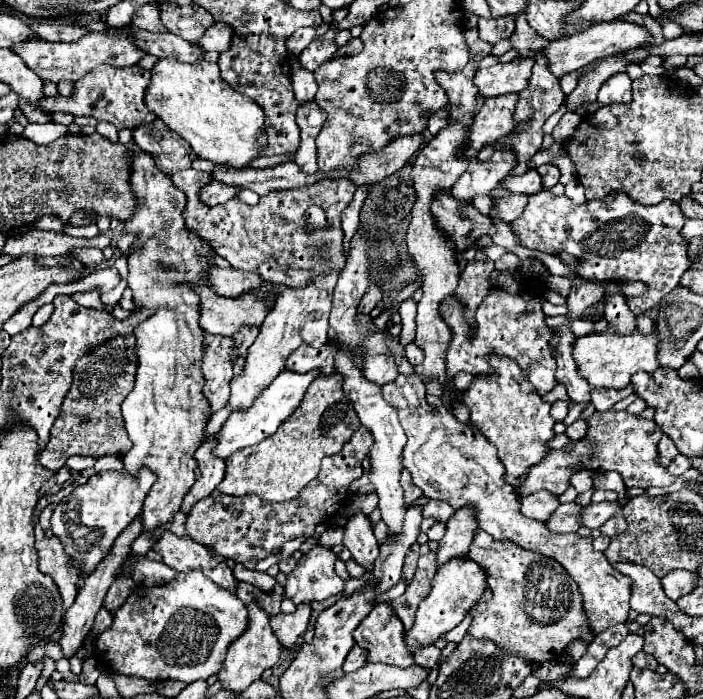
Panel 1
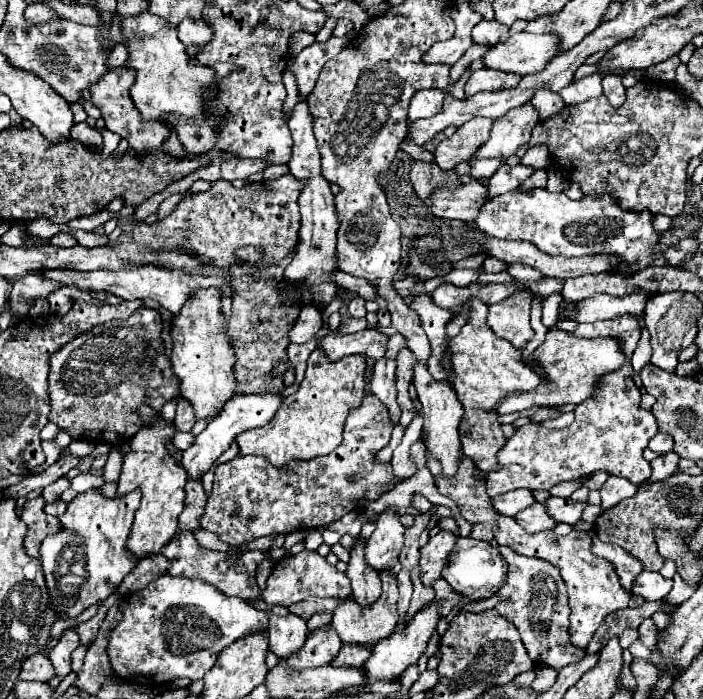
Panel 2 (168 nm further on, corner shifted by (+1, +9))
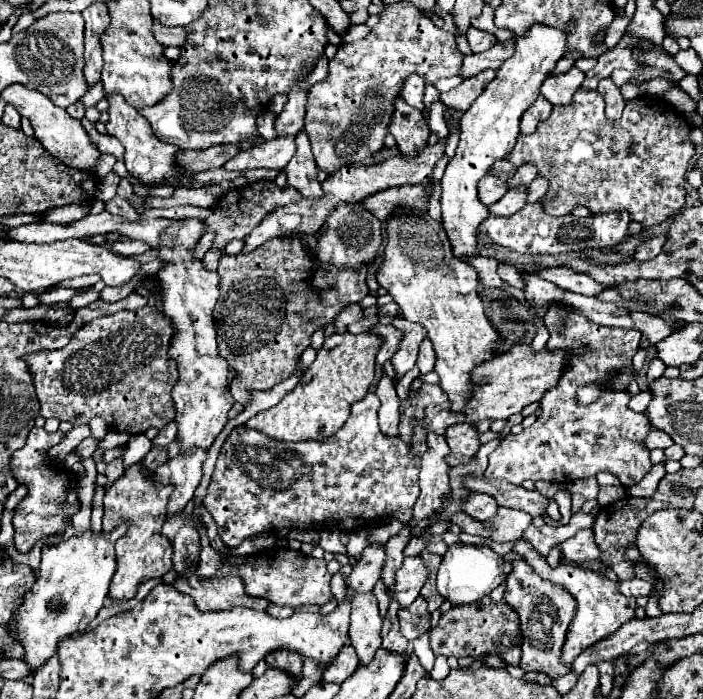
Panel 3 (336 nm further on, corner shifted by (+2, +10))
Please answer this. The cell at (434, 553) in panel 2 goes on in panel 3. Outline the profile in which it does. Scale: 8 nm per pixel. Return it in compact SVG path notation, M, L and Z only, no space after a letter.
M411 556L403 560L403 566L397 572L397 584L393 596L399 600L401 608L409 606L421 592L429 576L429 568L425 568L425 560L421 556Z

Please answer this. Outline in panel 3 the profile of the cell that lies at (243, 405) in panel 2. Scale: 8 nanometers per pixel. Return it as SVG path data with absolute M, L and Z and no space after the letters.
M193 448L193 452L187 452L187 454L177 454L175 458L171 458L169 462L165 462L163 466L157 468L157 476L161 476L161 484L175 484L175 490L169 498L169 512L167 516L171 514L177 514L179 510L185 508L185 504L193 498L199 482L201 482L201 476L203 476L203 462L207 458L207 450L205 448Z

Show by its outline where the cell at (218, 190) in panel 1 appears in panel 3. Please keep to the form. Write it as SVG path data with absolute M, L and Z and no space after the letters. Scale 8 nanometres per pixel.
M277 136L275 140L269 140L261 146L253 146L237 156L233 156L231 160L225 162L225 170L231 172L241 172L241 170L249 170L249 168L275 168L275 170L283 170L287 166L287 162L293 158L295 154L295 142L291 136Z

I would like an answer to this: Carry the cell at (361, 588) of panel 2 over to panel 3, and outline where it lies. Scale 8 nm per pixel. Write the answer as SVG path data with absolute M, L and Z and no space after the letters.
M353 592L351 598L351 646L357 650L361 664L373 660L381 646L381 616L373 592Z

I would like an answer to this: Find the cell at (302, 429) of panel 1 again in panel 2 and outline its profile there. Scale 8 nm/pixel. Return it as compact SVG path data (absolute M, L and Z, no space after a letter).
M314 349L308 359L308 369L304 381L298 391L282 401L282 409L278 409L274 421L270 425L248 429L236 437L240 445L240 453L262 455L274 467L286 465L292 459L314 459L318 455L328 455L342 441L344 421L350 409L358 407L364 397L364 373L366 373L366 357L350 355L338 361L326 361L322 349Z

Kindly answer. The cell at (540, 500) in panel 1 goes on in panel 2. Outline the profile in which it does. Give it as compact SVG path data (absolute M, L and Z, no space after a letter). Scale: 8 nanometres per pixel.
M516 489L516 491L510 491L510 493L504 493L504 495L498 495L498 497L492 497L492 507L494 511L502 513L502 515L516 515L518 511L530 507L534 503L534 497L528 489Z

